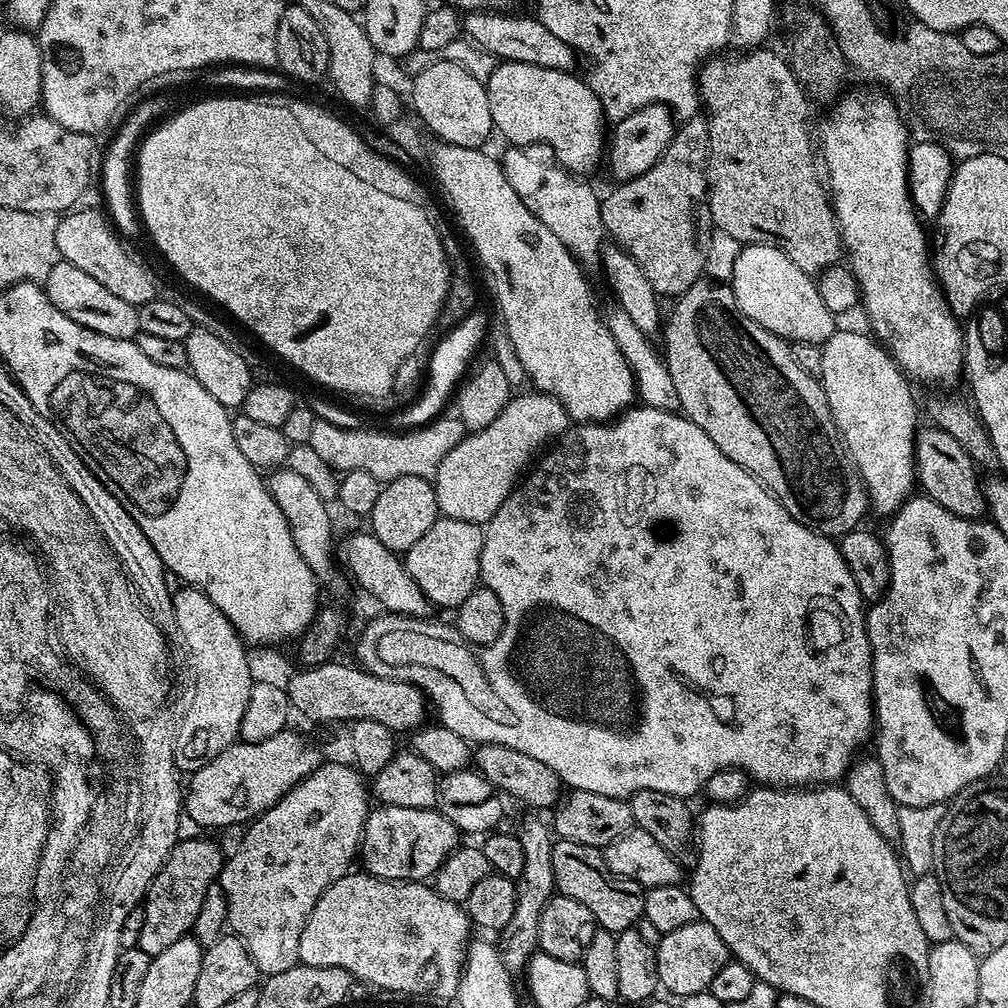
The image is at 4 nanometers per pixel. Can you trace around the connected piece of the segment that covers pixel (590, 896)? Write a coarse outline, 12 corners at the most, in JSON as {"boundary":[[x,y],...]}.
{"boundary":[[557,839],[559,895],[603,931],[643,917],[645,889],[615,876],[601,849]]}

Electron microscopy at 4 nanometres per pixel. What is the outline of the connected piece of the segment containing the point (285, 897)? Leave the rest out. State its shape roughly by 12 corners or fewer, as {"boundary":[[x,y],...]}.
{"boundary":[[321,763],[251,821],[218,883],[261,977],[300,963],[310,910],[370,811]]}

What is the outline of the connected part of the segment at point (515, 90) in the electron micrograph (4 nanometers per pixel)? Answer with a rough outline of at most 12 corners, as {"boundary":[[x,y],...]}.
{"boundary":[[522,62],[486,76],[512,146],[546,144],[569,172],[606,152],[587,79]]}

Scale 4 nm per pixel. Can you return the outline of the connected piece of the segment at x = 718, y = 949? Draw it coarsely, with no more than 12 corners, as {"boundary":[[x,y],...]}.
{"boundary":[[699,918],[663,933],[660,988],[676,998],[708,991],[730,959]]}

